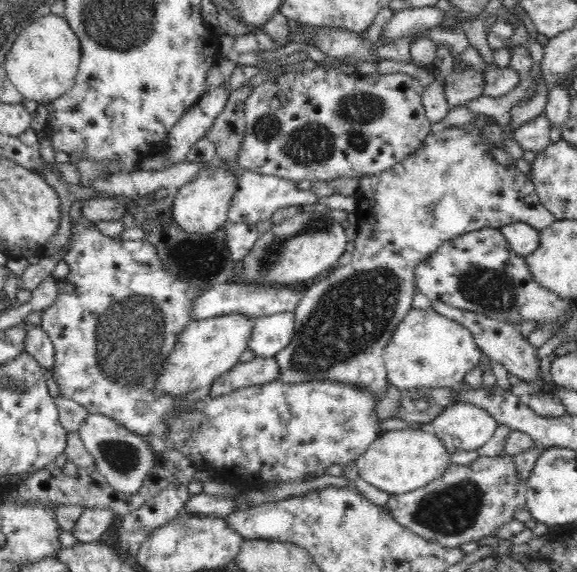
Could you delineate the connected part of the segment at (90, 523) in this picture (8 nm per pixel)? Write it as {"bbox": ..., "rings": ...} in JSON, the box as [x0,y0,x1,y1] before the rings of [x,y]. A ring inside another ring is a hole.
{"bbox":[71,508,117,543],"rings":[[[85,508],[71,533],[81,543],[97,542],[117,518],[109,508]]]}

